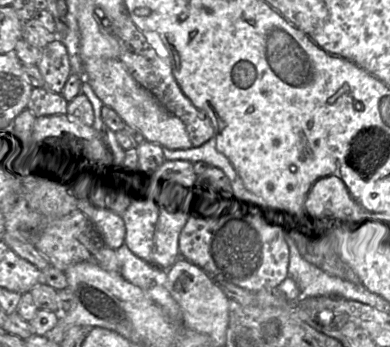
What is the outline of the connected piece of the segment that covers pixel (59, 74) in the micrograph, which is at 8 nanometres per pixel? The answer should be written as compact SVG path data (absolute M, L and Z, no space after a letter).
M55 39L41 50L37 67L46 82L46 88L61 94L72 73L69 56L61 39Z

